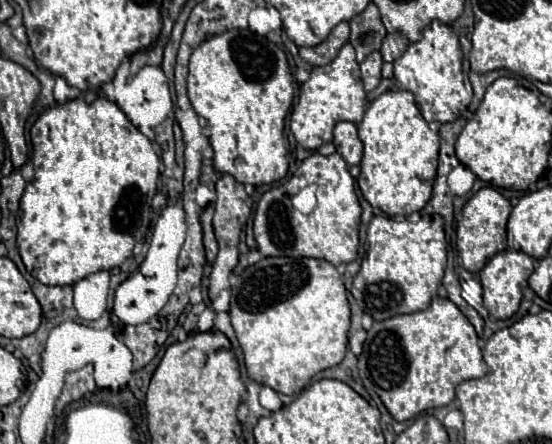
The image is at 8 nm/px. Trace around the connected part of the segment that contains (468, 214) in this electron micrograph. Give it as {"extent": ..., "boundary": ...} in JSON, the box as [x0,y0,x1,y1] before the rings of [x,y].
{"extent":[456,186,512,274],"boundary":[[[486,186],[480,188],[462,208],[462,220],[458,222],[456,236],[458,236],[458,252],[462,264],[468,272],[476,274],[484,268],[484,264],[498,252],[506,250],[506,222],[512,212],[512,204],[494,188]]]}

